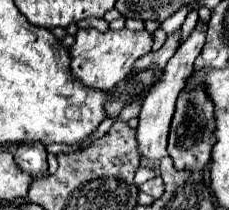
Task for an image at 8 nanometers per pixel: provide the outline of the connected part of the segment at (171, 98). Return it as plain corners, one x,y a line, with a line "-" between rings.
198,23
196,29
192,31
192,35
176,49
174,57
166,63
162,77
144,95
144,103
142,103
142,111
140,111
140,125
136,129
138,151
144,159
162,159
162,157
168,155
166,139
168,139
168,129
170,129
170,121
172,121
172,115
174,115
176,99
178,99
178,93
186,87
186,79
194,71
194,59
200,55
200,49
204,45
204,31
206,31
206,25

